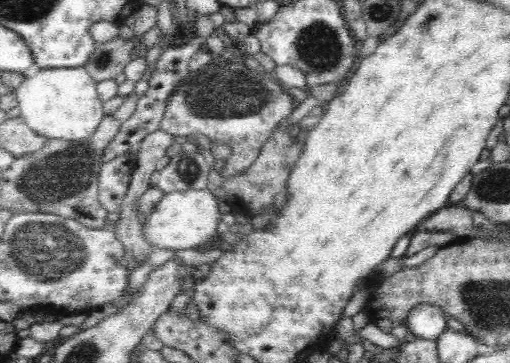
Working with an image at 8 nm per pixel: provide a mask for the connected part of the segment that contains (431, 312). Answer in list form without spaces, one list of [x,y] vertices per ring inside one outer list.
[[[420,304],[410,310],[406,318],[409,332],[424,340],[439,340],[443,332],[449,330],[449,315],[437,305]]]

